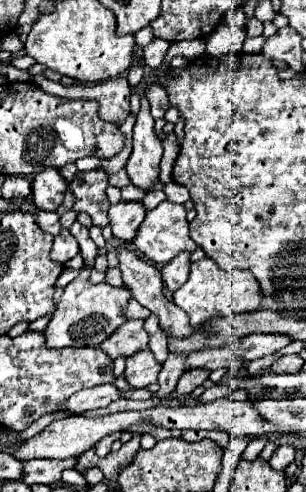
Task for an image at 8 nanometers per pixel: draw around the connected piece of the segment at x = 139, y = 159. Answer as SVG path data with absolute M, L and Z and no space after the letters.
M142 97L142 107L136 115L134 135L132 135L132 155L126 163L126 171L136 187L144 191L158 179L162 159L162 141L154 131L154 119L150 115L150 103Z

